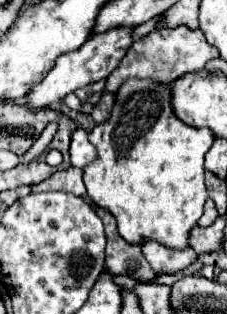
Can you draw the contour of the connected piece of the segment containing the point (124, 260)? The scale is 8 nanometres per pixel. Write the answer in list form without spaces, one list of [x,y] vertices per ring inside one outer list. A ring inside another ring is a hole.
[[[97,208],[95,212],[103,220],[105,234],[107,234],[105,268],[111,274],[125,274],[125,276],[131,276],[135,280],[155,278],[157,274],[153,272],[149,262],[145,260],[145,256],[141,252],[141,246],[133,246],[133,244],[121,240],[119,232],[117,232],[117,226],[115,226],[115,218],[111,216],[111,212],[107,212],[105,208]]]

